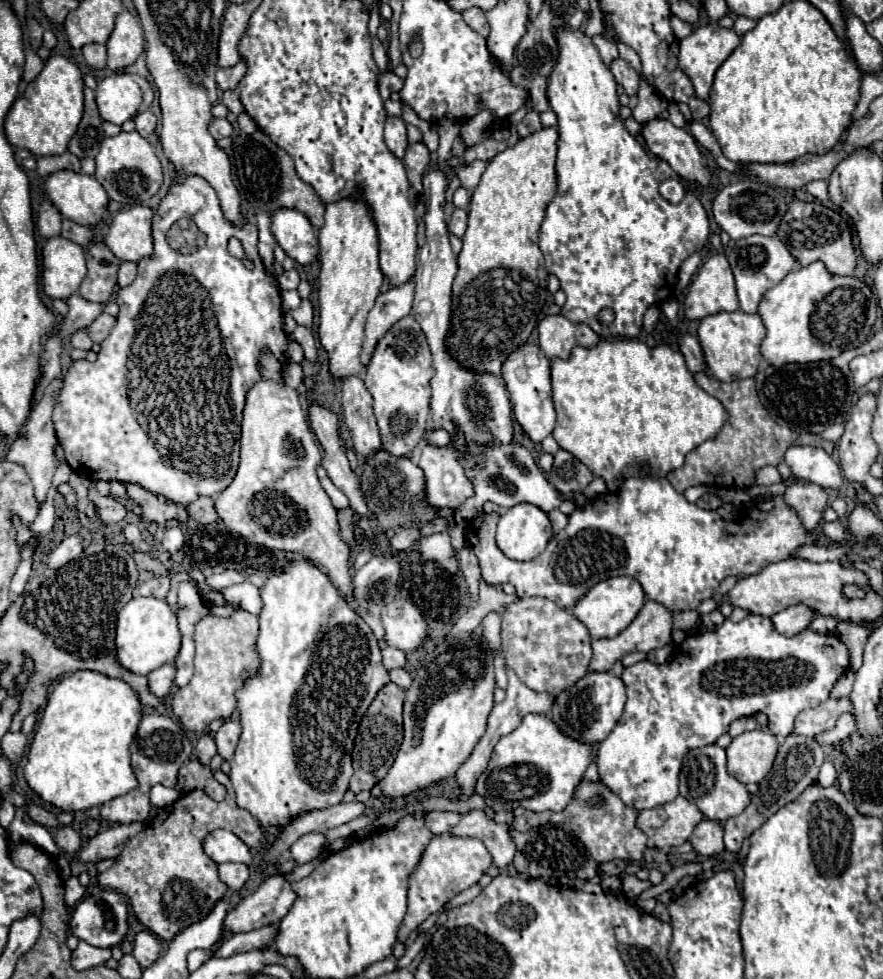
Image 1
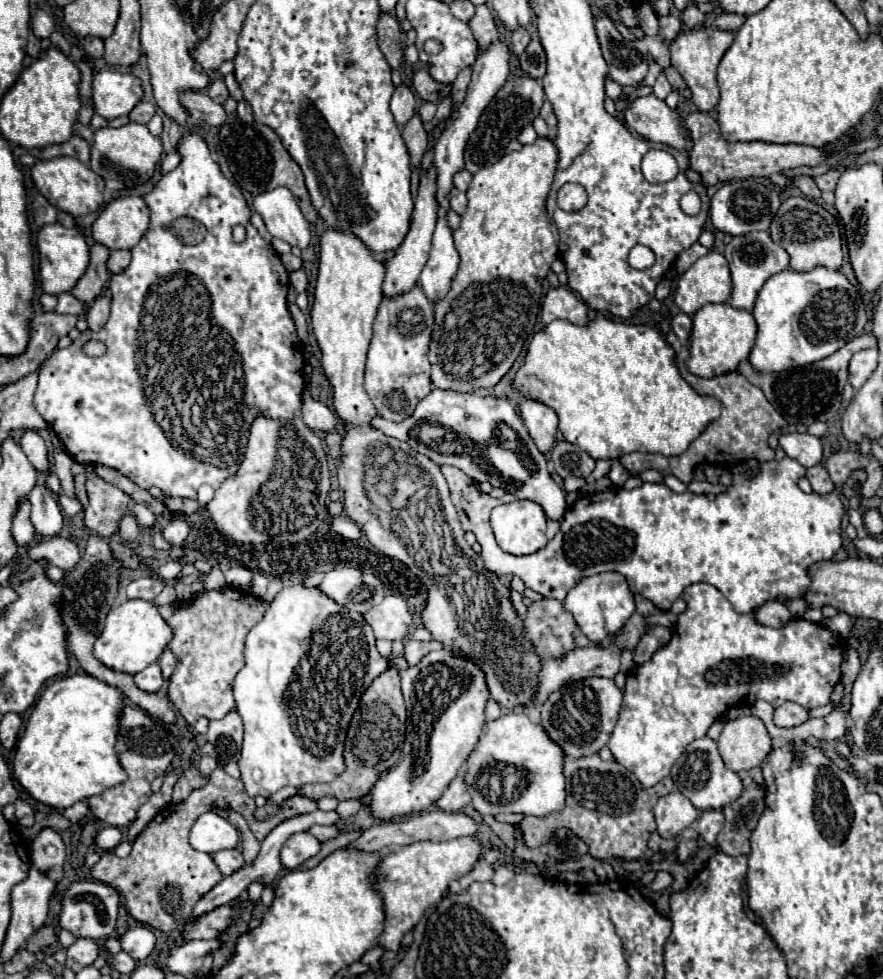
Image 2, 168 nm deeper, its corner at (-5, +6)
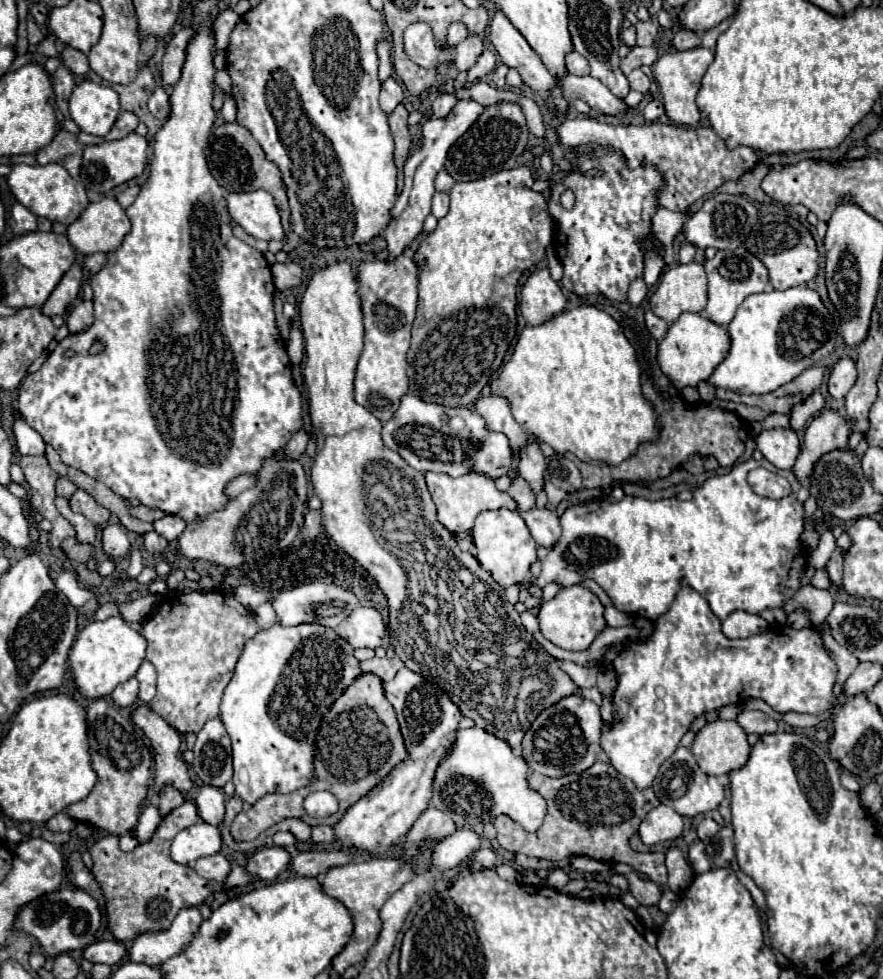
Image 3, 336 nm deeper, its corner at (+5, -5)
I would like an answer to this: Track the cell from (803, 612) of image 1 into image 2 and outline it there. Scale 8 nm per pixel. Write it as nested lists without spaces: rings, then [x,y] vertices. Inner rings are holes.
[[[765,602],[763,606],[759,606],[759,610],[755,610],[755,616],[759,622],[771,628],[779,628],[781,624],[787,624],[791,620],[791,612],[779,602]]]

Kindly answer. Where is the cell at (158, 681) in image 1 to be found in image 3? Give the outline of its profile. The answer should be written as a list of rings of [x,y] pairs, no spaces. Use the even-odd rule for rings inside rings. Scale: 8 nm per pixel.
[[[131,677],[125,683],[117,685],[115,691],[111,693],[111,699],[119,705],[119,707],[133,707],[137,703],[137,679]]]

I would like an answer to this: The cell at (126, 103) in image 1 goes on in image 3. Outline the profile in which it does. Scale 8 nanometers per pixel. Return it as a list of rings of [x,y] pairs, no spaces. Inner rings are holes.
[[[81,81],[69,97],[69,113],[81,131],[105,137],[121,113],[119,95],[111,87]]]

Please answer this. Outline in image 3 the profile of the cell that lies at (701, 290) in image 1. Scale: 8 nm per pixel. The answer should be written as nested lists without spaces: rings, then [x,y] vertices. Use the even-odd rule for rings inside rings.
[[[677,263],[659,277],[655,291],[649,295],[649,309],[673,323],[681,313],[701,313],[707,301],[707,277],[701,263]]]

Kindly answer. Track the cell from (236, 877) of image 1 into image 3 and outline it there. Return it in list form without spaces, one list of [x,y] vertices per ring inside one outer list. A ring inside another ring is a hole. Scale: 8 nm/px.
[[[215,853],[215,855],[209,855],[209,857],[201,857],[193,863],[193,869],[205,877],[207,881],[211,883],[223,883],[231,871],[231,863],[227,861],[225,855],[221,853]]]

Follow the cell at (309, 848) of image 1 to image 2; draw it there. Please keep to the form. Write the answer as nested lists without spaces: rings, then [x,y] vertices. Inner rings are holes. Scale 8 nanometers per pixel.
[[[309,832],[293,834],[281,850],[281,862],[285,868],[293,870],[293,868],[299,868],[305,860],[313,858],[319,850],[321,850],[321,842],[313,834]]]

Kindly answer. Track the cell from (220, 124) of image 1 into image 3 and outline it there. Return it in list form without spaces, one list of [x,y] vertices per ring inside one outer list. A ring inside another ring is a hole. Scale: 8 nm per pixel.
[[[157,87],[153,91],[153,95],[147,99],[147,107],[157,119],[165,121],[169,117],[169,95],[167,95],[167,91],[163,87]]]

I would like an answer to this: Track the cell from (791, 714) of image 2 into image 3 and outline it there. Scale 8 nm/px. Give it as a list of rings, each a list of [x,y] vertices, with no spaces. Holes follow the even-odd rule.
[[[741,711],[737,715],[737,723],[743,727],[745,733],[775,733],[777,721],[761,711]]]

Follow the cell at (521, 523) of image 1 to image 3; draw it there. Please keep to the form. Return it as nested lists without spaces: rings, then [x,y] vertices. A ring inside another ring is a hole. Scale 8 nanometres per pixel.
[[[497,509],[497,511],[481,511],[475,517],[471,537],[477,549],[477,561],[479,565],[491,573],[491,577],[501,585],[509,587],[515,583],[523,583],[529,577],[529,567],[535,563],[535,541],[521,519],[519,513],[509,511],[509,509]]]

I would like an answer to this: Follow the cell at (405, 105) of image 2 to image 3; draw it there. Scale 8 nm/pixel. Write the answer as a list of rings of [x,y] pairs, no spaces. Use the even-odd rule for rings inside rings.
[[[389,77],[381,83],[381,95],[379,95],[379,103],[381,109],[385,113],[391,113],[399,103],[403,101],[403,87],[395,77]]]

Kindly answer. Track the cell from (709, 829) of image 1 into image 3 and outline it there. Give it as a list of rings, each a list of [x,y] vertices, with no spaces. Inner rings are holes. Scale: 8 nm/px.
[[[705,817],[705,819],[699,823],[699,827],[697,827],[697,835],[699,835],[701,841],[707,841],[707,839],[711,839],[713,835],[717,835],[719,829],[721,829],[719,823],[715,823],[711,817]]]

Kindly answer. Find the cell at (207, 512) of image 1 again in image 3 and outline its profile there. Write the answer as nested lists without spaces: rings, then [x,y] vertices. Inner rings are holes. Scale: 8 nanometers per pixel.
[[[145,505],[131,507],[129,513],[131,513],[133,517],[137,517],[137,519],[141,519],[141,521],[147,521],[147,523],[153,523],[153,521],[165,517],[165,513],[161,513],[161,511],[157,511],[157,509],[149,509],[149,507],[145,507]]]

